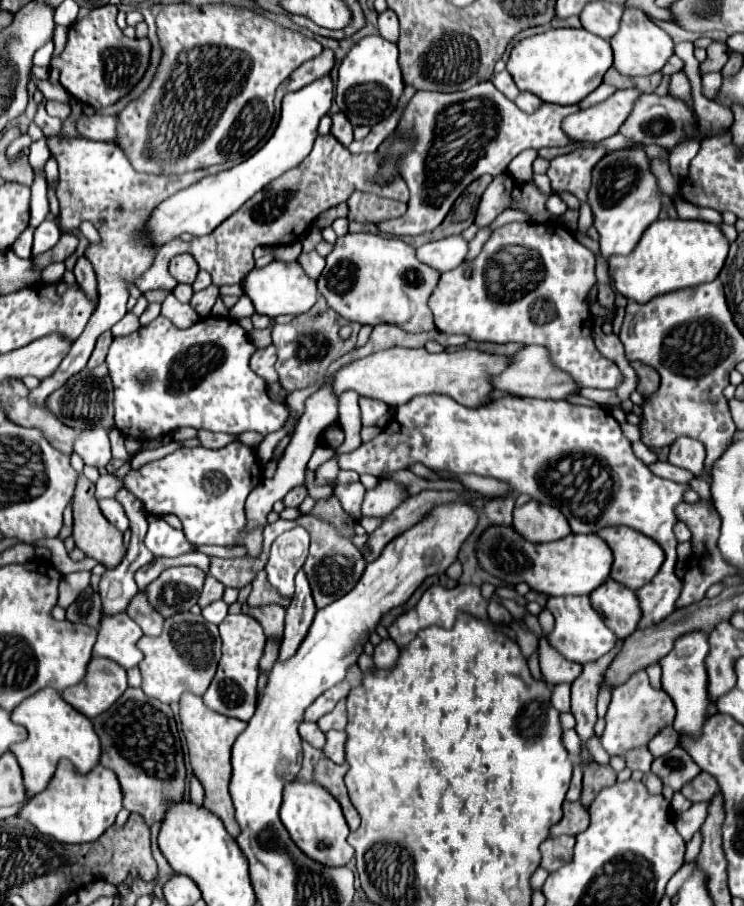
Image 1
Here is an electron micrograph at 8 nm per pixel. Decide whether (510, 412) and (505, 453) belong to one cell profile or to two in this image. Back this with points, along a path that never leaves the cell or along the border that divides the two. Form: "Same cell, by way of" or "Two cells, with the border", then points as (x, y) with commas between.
Same cell, by way of (503, 432)

